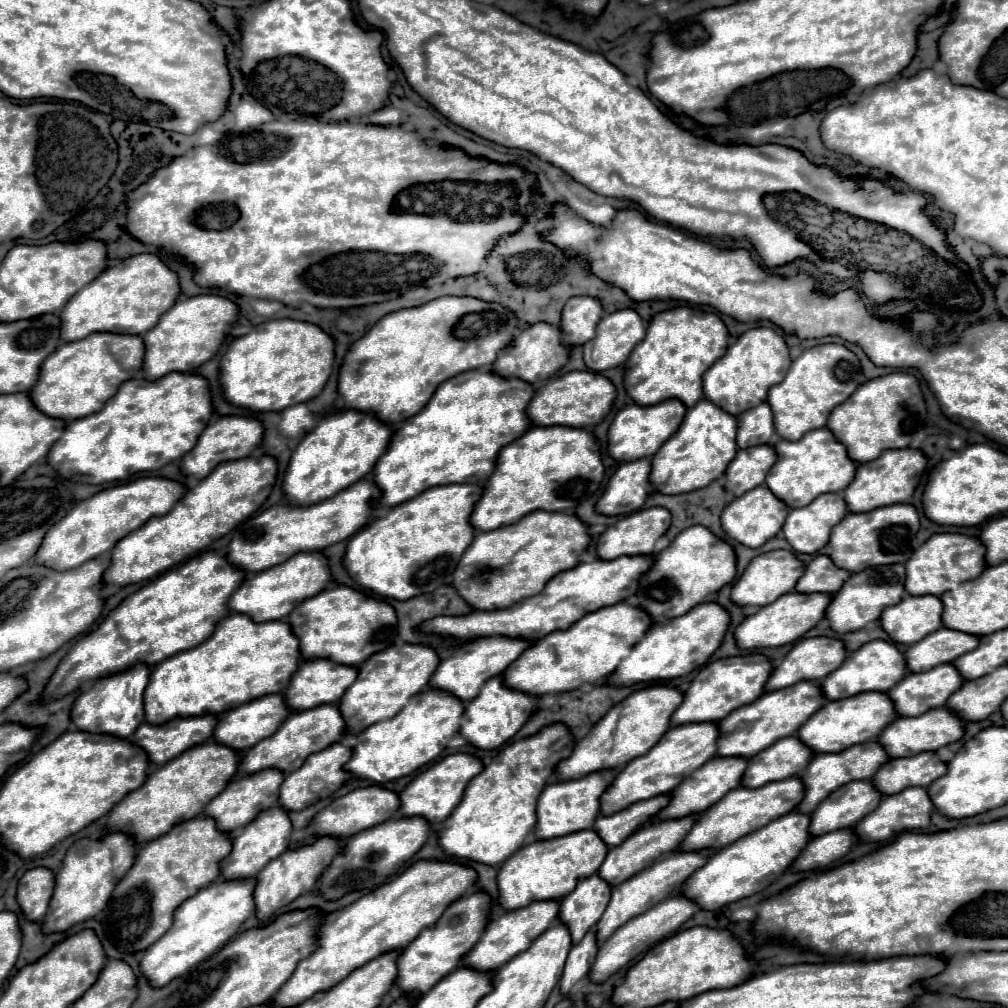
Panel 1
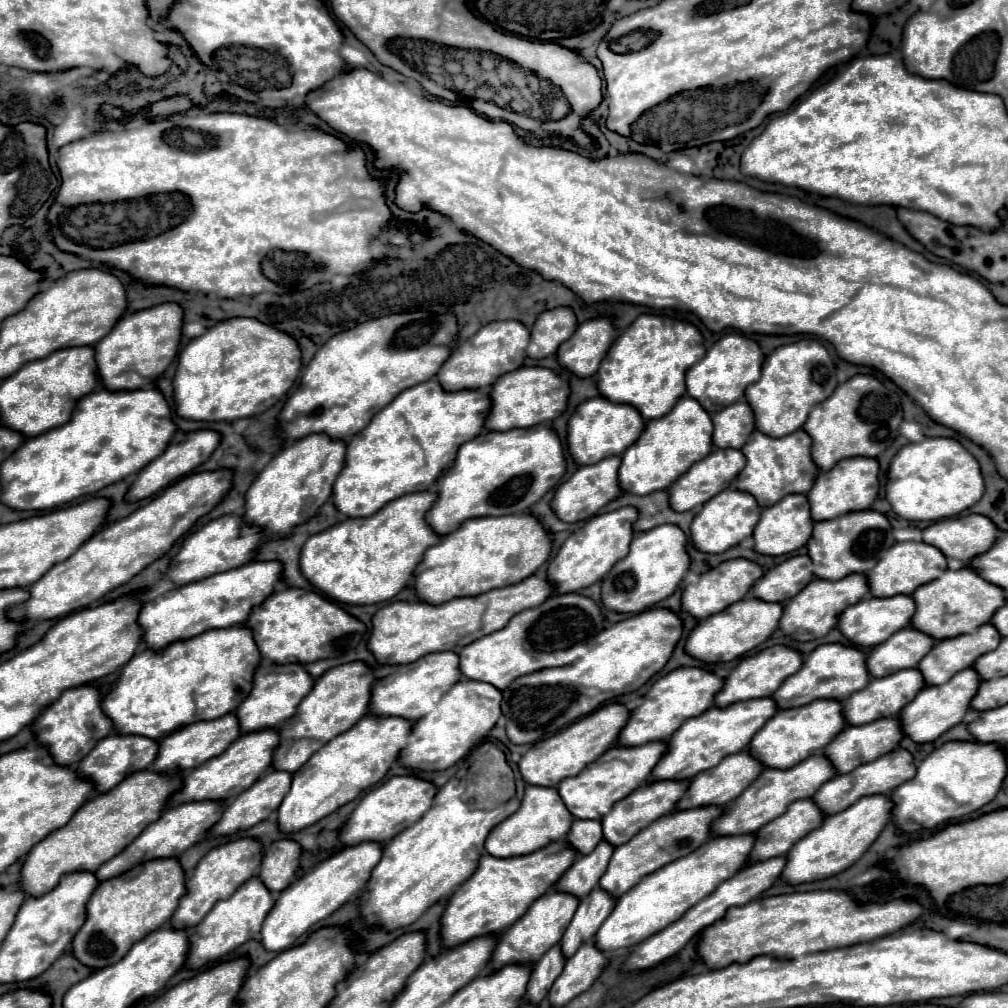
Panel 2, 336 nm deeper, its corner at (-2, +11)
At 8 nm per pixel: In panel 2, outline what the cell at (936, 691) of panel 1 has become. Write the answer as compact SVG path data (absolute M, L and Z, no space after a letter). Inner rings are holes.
M908 668L908 670L898 670L890 676L884 678L872 678L870 684L862 690L862 692L854 692L854 696L850 696L844 702L844 716L848 720L848 724L858 726L858 724L868 724L880 718L890 718L896 716L906 704L910 704L910 700L914 700L914 696L926 686L926 680L922 676L922 672L918 672L918 668Z

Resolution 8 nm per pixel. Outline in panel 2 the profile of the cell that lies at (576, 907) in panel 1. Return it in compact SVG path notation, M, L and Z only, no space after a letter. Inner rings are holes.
M550 890L544 896L540 896L522 916L522 920L514 922L506 932L500 934L498 946L492 954L492 970L498 970L506 964L518 962L518 964L532 964L536 962L544 952L548 952L558 940L562 940L562 928L570 924L570 916L574 916L574 908L578 908L578 898L568 892Z

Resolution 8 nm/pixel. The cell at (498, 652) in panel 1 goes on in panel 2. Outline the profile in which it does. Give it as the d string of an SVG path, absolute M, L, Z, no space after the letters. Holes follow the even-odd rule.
M456 652L426 654L416 662L400 666L396 672L384 676L382 680L374 684L370 712L376 716L400 716L400 718L414 722L422 718L426 712L430 712L430 708L434 708L434 704L438 704L438 700L442 700L442 696L446 696L446 692L460 678L462 676L458 676L458 654Z

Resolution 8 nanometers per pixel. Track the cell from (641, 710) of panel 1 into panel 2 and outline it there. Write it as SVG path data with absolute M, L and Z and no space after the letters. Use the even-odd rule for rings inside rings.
M606 704L592 712L590 716L584 716L582 720L576 720L568 728L560 730L558 734L536 742L518 762L520 774L528 784L534 786L558 786L558 780L564 780L566 776L578 776L590 760L598 760L606 748L614 746L614 736L618 736L618 728L626 724L626 716L630 716L630 710L624 704Z

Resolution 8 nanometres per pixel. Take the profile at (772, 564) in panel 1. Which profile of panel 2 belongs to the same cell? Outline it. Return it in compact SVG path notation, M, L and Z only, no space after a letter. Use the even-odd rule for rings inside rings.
M736 558L736 560L728 560L722 562L720 566L704 572L700 576L698 584L690 584L684 588L682 592L682 610L690 612L694 618L702 620L706 616L712 616L714 612L722 612L722 608L728 608L730 604L742 600L744 596L748 596L750 592L750 584L754 584L754 580L758 580L758 576L762 576L762 572L766 572L764 566L746 560L746 558Z

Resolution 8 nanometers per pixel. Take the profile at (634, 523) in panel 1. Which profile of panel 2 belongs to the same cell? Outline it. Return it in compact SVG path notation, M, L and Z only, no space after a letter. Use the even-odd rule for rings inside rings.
M624 506L590 518L580 532L572 534L548 566L548 580L554 584L556 594L586 588L606 576L606 572L610 572L610 568L622 560L622 556L626 556L626 548L634 536L634 516L638 516L638 512Z

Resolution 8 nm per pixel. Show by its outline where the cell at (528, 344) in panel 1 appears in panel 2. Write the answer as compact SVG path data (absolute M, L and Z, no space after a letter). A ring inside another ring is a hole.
M506 320L506 322L490 322L484 326L472 340L464 340L456 346L452 356L446 360L446 364L440 368L438 378L444 390L464 390L464 388L490 388L498 376L504 376L506 372L514 372L524 366L526 358L526 344L530 342L530 330L518 322L518 320Z

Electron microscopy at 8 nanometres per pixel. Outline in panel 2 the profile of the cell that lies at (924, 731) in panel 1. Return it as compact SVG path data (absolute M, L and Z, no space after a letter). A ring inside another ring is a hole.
M880 718L874 720L870 724L862 724L862 726L846 726L824 750L824 754L832 760L834 768L838 770L838 774L846 774L852 772L854 768L858 768L860 764L866 764L870 760L876 760L882 754L892 752L900 740L902 740L902 728L898 728L898 718Z

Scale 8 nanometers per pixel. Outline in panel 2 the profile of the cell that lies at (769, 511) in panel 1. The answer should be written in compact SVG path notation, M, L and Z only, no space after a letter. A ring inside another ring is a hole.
M726 488L720 494L716 494L712 500L704 504L704 508L696 514L692 522L692 540L698 550L718 554L724 552L736 544L740 544L744 538L754 532L754 524L758 524L762 508L754 504L754 496L746 496L746 492L738 492L738 488Z

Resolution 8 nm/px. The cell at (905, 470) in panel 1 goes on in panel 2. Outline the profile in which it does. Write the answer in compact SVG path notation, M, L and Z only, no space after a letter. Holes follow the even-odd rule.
M864 456L840 460L832 470L820 472L812 490L808 492L812 520L816 520L816 522L832 520L832 518L846 514L846 512L870 508L878 496L878 490L880 490L878 472L880 472L878 460L876 458L864 458Z

